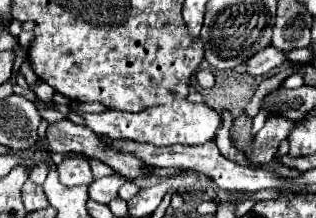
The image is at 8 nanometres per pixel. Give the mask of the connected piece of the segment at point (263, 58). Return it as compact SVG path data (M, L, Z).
M269 45L267 49L263 49L261 53L253 55L247 61L247 73L251 73L251 75L267 75L267 73L271 73L273 69L277 69L277 67L281 67L285 63L289 63L285 53L275 49L273 45Z

